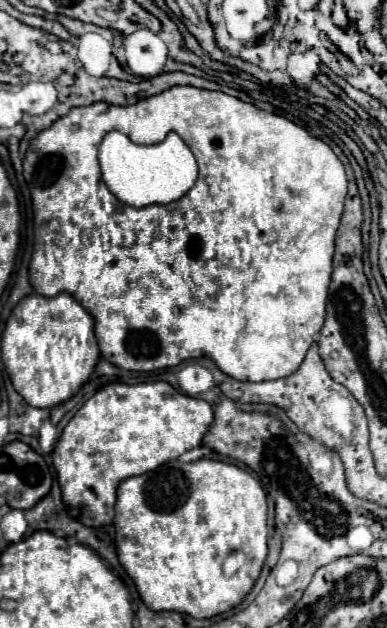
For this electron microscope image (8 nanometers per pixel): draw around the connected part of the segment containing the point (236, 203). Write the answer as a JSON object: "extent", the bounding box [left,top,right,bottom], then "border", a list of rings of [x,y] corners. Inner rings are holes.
{"extent":[24,86,346,382],"border":[[[172,86],[156,96],[144,98],[132,106],[112,106],[112,104],[90,104],[82,108],[72,108],[66,116],[58,118],[50,128],[38,132],[38,136],[30,142],[30,148],[24,156],[24,180],[30,188],[32,210],[34,210],[34,252],[28,266],[30,284],[42,296],[56,296],[60,292],[72,294],[94,318],[96,322],[96,338],[100,346],[102,358],[110,360],[110,364],[134,370],[134,372],[152,372],[170,366],[178,366],[190,358],[210,358],[214,364],[228,376],[240,382],[264,382],[278,380],[282,376],[290,376],[290,372],[298,370],[298,364],[306,358],[308,348],[314,342],[314,336],[324,326],[324,308],[328,298],[328,284],[332,274],[332,254],[334,254],[334,238],[342,216],[342,206],[346,198],[346,172],[338,156],[332,152],[328,144],[310,136],[304,128],[286,120],[284,116],[276,116],[256,108],[254,104],[242,102],[224,92],[198,90],[194,86]],[[110,132],[126,132],[136,144],[160,144],[168,132],[176,132],[186,146],[196,156],[200,176],[194,188],[178,202],[166,206],[146,206],[132,208],[116,200],[116,196],[106,188],[100,178],[100,166],[96,160],[98,144]]]}

